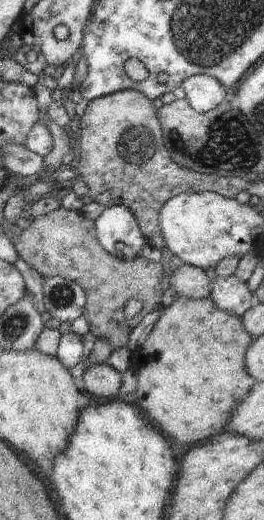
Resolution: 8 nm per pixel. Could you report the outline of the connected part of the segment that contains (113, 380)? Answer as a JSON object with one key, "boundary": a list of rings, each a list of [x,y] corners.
{"boundary":[[[108,363],[90,365],[83,372],[84,393],[93,401],[112,400],[121,389],[121,374]]]}

